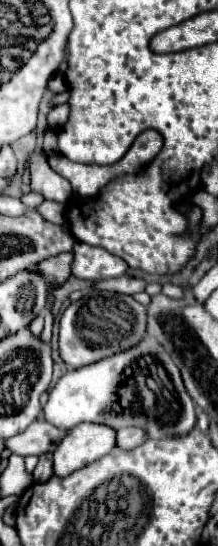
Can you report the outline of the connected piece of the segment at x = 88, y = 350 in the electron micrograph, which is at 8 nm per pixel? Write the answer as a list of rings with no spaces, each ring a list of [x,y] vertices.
[[[93,290],[81,300],[71,302],[59,322],[59,356],[71,368],[95,364],[103,358],[137,346],[147,332],[147,312],[133,296]]]

